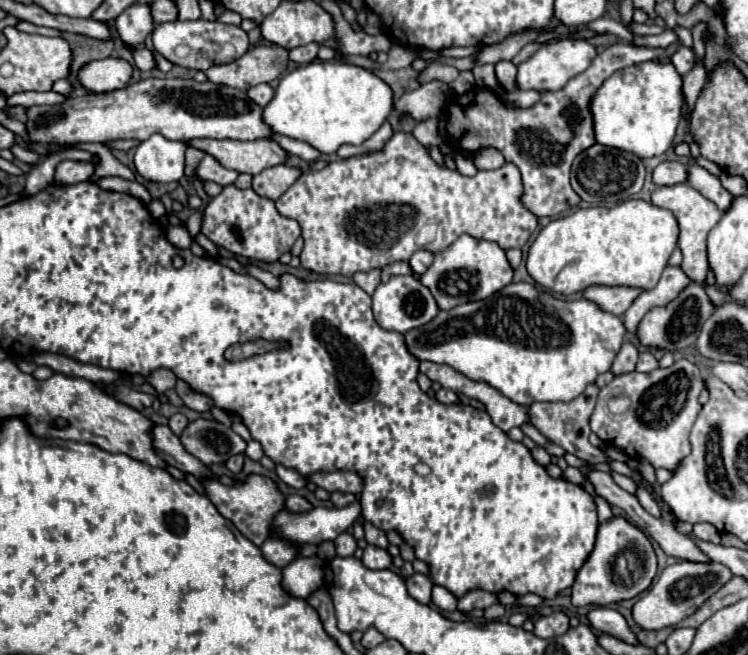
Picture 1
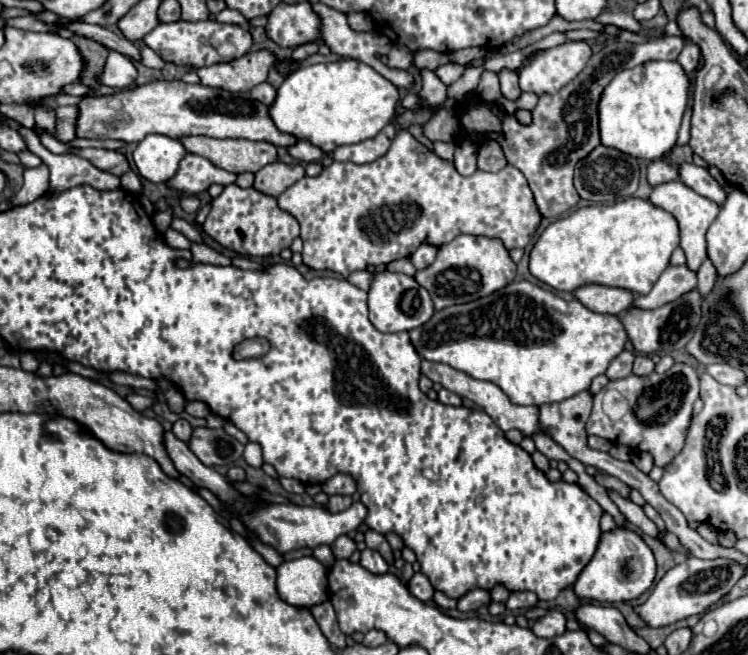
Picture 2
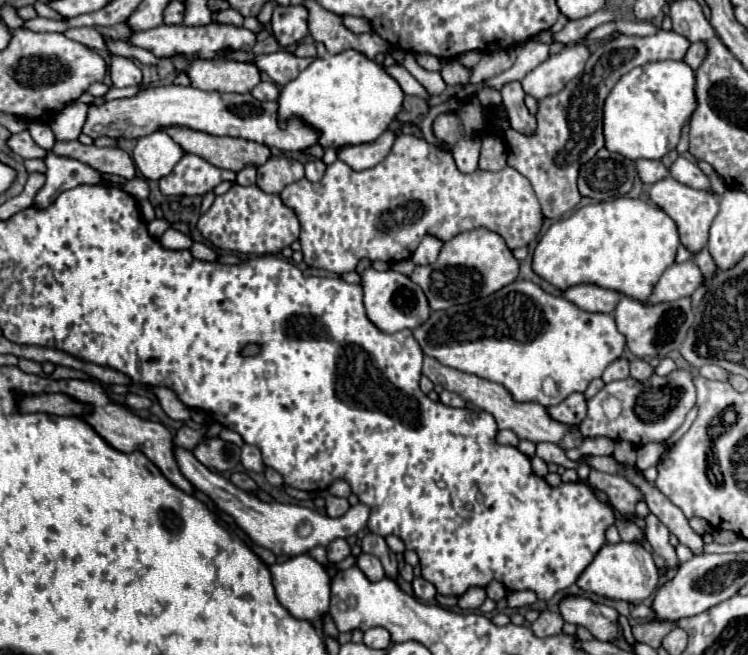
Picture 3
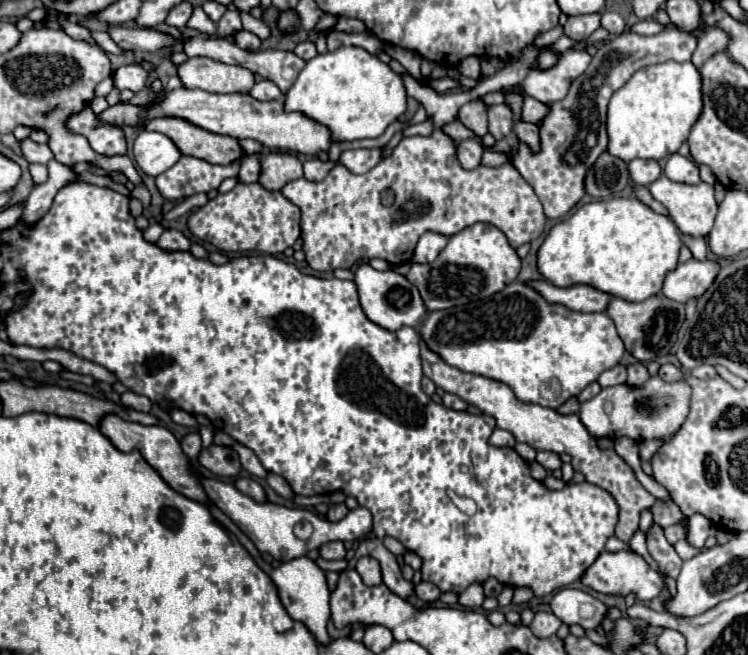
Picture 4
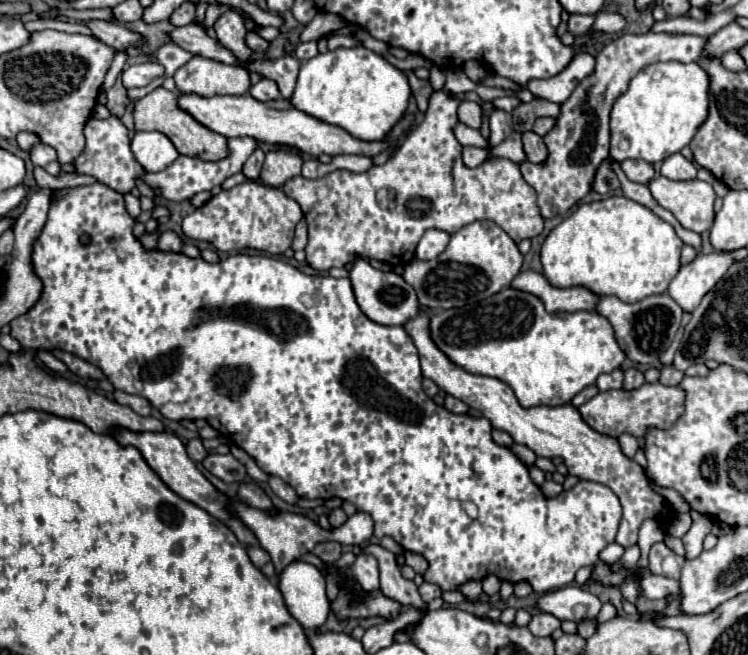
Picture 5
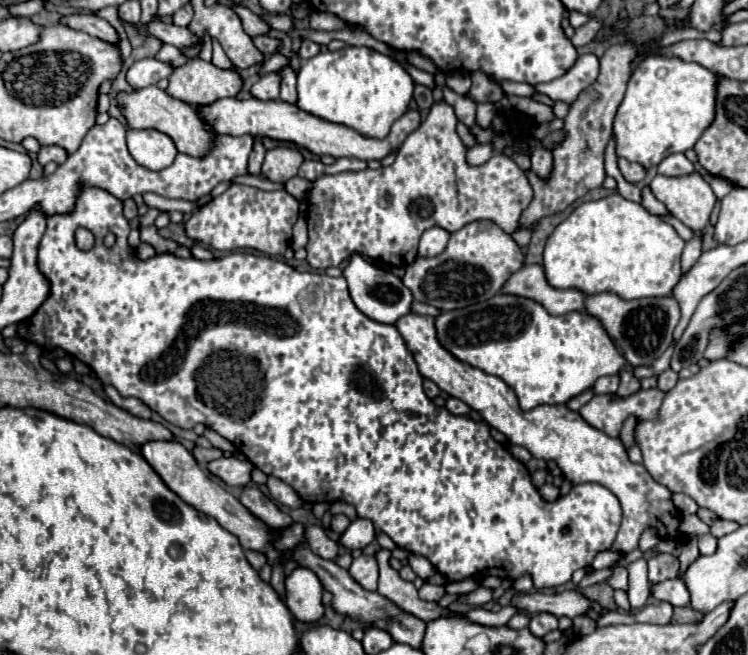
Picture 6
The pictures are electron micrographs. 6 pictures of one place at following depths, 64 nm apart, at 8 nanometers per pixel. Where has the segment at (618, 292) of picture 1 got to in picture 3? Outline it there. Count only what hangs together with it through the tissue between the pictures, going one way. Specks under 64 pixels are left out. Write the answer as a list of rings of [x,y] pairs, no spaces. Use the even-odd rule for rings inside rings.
[[[578,284],[578,286],[566,288],[562,292],[562,298],[576,304],[584,312],[606,312],[606,314],[610,314],[622,296],[614,290],[606,290],[606,288],[600,288],[596,284]]]

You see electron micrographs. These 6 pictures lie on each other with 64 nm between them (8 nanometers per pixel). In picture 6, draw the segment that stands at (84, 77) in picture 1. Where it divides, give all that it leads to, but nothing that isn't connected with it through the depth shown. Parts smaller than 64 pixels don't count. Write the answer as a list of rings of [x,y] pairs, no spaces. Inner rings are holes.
[[[146,58],[138,60],[130,70],[128,70],[128,82],[132,88],[144,88],[150,84],[156,84],[162,78],[168,78],[174,72],[174,66],[156,58]]]

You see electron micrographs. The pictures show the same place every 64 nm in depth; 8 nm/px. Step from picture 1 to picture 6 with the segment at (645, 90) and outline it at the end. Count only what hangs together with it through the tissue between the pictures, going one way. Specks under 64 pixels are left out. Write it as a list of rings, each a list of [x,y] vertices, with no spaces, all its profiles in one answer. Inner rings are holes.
[[[666,56],[646,58],[628,80],[626,96],[616,112],[616,154],[650,170],[664,156],[694,148],[716,116],[716,88],[718,76],[696,62]]]

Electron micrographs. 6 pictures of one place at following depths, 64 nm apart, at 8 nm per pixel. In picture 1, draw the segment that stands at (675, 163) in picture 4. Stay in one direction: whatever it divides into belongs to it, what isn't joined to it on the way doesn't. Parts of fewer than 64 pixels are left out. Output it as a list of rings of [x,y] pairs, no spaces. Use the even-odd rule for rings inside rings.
[[[688,164],[688,180],[686,180],[692,188],[696,188],[704,198],[712,200],[722,212],[730,208],[732,204],[732,194],[720,184],[720,180],[716,176],[712,176],[706,168],[698,166],[698,164]]]

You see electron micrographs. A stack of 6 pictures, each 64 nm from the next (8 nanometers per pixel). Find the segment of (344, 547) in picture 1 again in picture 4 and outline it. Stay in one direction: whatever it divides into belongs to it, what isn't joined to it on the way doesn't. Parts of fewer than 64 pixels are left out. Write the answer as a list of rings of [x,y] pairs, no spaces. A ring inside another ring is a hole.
[[[328,542],[328,544],[322,544],[318,548],[320,556],[326,558],[326,560],[342,560],[346,550],[344,550],[344,544],[342,542]]]

